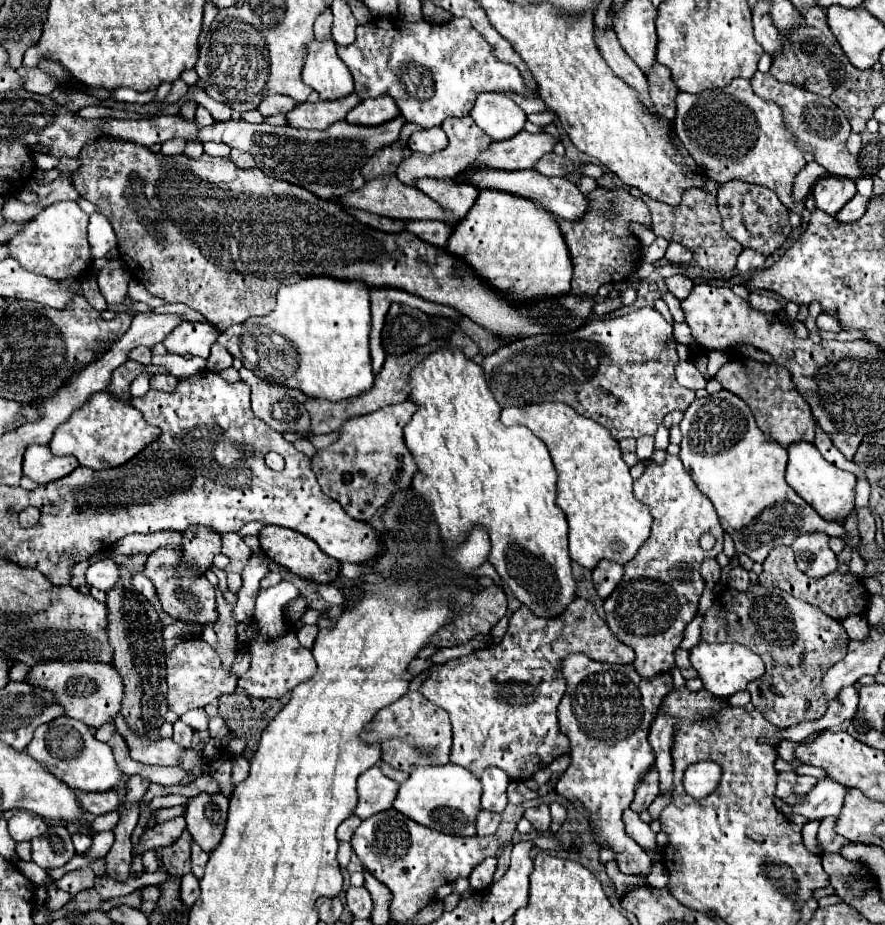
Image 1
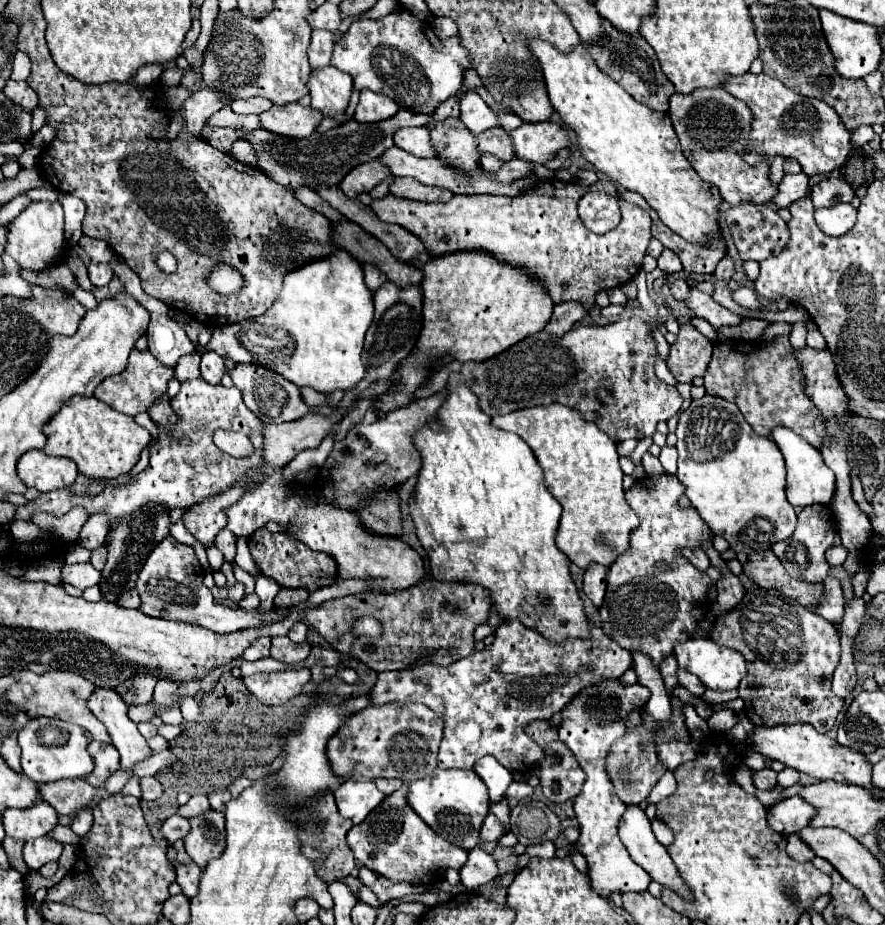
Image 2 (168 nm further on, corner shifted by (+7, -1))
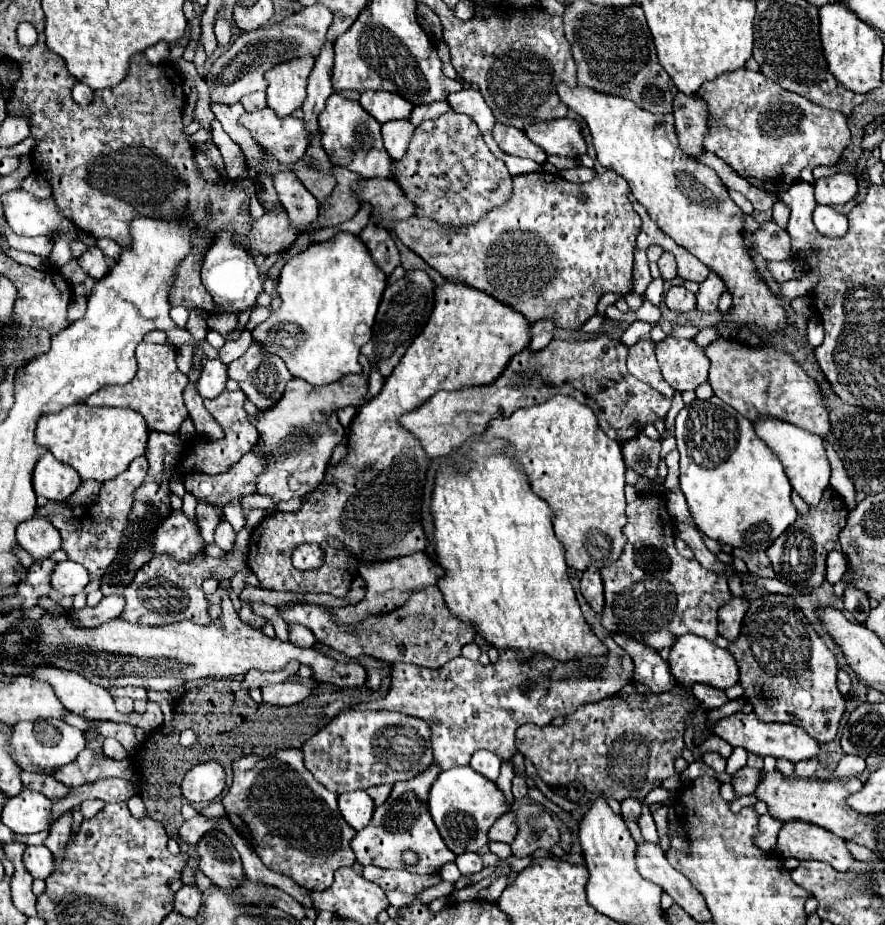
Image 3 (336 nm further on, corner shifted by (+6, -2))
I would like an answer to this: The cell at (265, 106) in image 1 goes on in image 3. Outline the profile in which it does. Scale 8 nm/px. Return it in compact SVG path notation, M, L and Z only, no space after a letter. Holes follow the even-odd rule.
M255 91L255 93L245 95L241 99L241 105L245 107L245 111L257 111L257 109L267 107L267 103L265 103L265 91Z

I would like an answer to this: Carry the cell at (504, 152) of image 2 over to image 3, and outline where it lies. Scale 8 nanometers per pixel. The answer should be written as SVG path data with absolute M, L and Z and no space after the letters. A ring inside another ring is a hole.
M495 123L495 129L493 129L493 137L497 141L497 145L509 153L509 155L515 155L515 157L527 157L527 159L533 159L537 163L543 163L547 159L545 151L535 145L527 135L525 131L517 129L517 127L509 127L509 125L503 125L503 123Z

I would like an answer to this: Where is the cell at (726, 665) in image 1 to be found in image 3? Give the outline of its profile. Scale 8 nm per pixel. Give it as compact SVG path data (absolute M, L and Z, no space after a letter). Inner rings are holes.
M681 635L671 647L667 661L669 661L675 681L685 689L691 689L695 683L703 683L703 685L717 687L717 689L729 689L739 681L739 669L737 669L733 655L727 649L721 649L703 637Z

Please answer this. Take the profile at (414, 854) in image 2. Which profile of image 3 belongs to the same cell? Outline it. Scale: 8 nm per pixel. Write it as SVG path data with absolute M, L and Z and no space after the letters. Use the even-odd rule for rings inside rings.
M431 763L427 771L419 773L411 781L401 781L401 783L393 785L389 799L383 805L375 807L373 819L369 821L369 825L363 827L361 831L357 831L357 835L351 841L351 847L361 865L375 865L375 867L383 867L383 869L407 869L411 873L435 875L441 871L441 867L445 863L455 859L455 853L447 849L435 823L431 821L431 813L427 807L429 789L441 771L443 769L437 763ZM407 849L415 851L419 857L419 861L413 867L407 867L403 863L403 851L407 851Z

